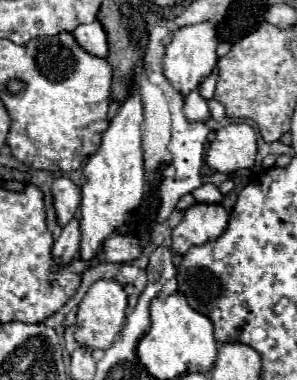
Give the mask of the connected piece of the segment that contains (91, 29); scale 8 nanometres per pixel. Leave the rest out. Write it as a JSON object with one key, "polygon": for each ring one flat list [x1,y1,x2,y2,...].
{"polygon":[[96,20,92,24,82,24,78,26,74,32,76,42,92,56,100,56,106,58,108,54,108,44,106,44,106,34,102,30,102,24]]}

